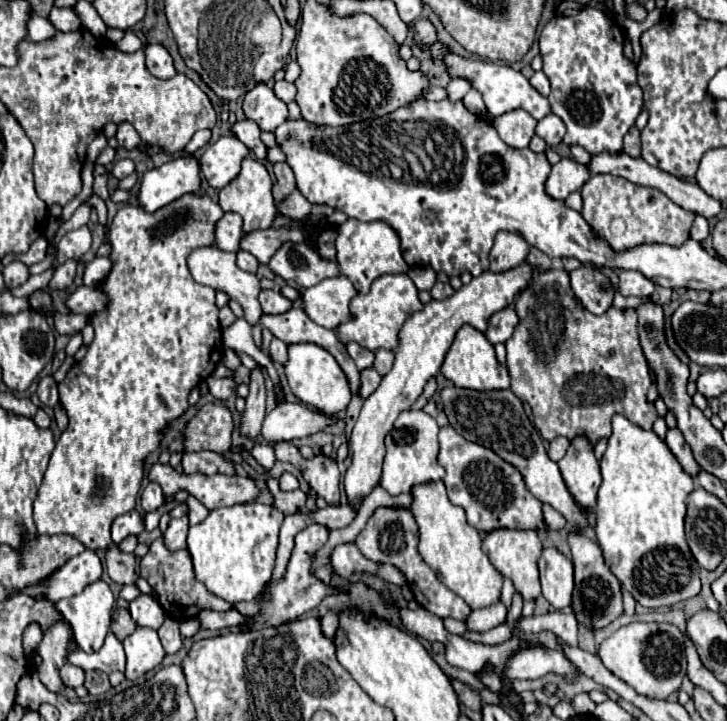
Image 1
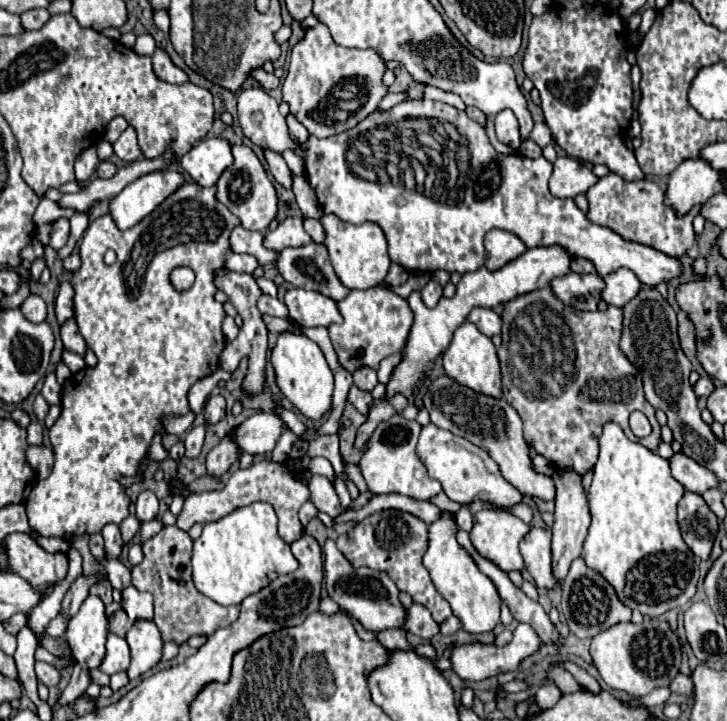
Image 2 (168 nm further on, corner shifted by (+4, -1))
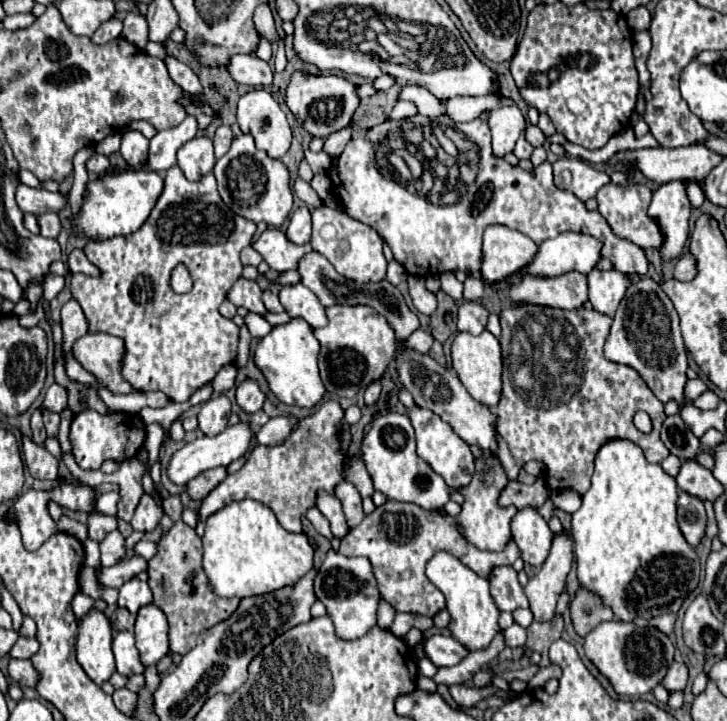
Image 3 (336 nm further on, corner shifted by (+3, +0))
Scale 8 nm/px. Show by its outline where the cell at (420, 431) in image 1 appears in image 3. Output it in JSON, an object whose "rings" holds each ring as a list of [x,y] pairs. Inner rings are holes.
{"rings":[[[389,413],[373,421],[373,427],[363,439],[363,459],[375,489],[381,491],[387,499],[415,503],[423,509],[435,509],[435,511],[443,509],[443,505],[449,501],[451,489],[415,453],[415,429],[409,417],[403,413]]]}

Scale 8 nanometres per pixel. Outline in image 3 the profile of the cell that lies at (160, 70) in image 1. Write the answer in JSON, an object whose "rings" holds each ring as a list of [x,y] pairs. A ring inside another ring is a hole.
{"rings":[[[167,55],[163,61],[165,61],[167,69],[169,69],[171,79],[173,79],[183,91],[187,91],[189,95],[199,95],[199,93],[203,93],[201,83],[199,83],[199,77],[197,77],[185,63],[177,61],[177,59],[171,57],[171,55]]]}

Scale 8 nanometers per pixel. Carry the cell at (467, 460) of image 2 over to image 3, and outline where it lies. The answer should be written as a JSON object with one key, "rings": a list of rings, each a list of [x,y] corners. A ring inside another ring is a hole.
{"rings":[[[413,407],[407,411],[407,415],[415,427],[417,455],[421,459],[425,459],[431,465],[431,469],[435,473],[439,473],[451,489],[457,491],[457,489],[467,487],[467,483],[471,483],[471,475],[475,473],[475,457],[473,457],[469,445],[463,439],[459,439],[459,435],[455,435],[453,427],[449,423],[445,423],[443,419],[439,419],[439,415],[435,415],[433,411]]]}

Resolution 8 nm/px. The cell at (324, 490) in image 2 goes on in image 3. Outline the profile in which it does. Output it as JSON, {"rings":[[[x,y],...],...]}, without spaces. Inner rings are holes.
{"rings":[[[317,491],[317,503],[315,505],[329,519],[333,535],[337,539],[343,539],[347,535],[349,527],[345,523],[345,513],[343,513],[343,507],[341,507],[341,501],[327,491]]]}

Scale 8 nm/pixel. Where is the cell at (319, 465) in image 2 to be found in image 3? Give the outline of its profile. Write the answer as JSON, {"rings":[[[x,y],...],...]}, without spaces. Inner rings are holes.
{"rings":[[[341,481],[335,487],[335,495],[343,503],[343,511],[345,511],[345,517],[347,517],[347,525],[349,527],[359,525],[363,521],[363,517],[365,517],[365,513],[361,509],[361,495],[359,495],[359,491],[351,483]]]}

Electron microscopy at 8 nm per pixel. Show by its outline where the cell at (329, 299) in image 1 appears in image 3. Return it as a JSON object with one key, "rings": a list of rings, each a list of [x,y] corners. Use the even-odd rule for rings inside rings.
{"rings":[[[301,283],[281,287],[279,299],[291,317],[305,319],[313,329],[327,325],[325,307],[319,303],[319,299],[315,299],[315,293],[303,287]]]}

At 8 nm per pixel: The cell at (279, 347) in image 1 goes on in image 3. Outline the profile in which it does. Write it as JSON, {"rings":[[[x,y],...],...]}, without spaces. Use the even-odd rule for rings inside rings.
{"rings":[[[249,313],[245,317],[245,325],[247,325],[249,333],[253,337],[257,337],[257,339],[263,339],[263,335],[269,335],[273,331],[273,327],[261,315],[257,315],[257,313]]]}

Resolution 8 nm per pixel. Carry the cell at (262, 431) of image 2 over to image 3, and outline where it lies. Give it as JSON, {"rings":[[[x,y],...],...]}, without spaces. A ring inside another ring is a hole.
{"rings":[[[237,423],[237,425],[229,425],[223,433],[219,435],[213,435],[213,437],[199,437],[195,439],[193,443],[187,443],[183,449],[179,449],[171,463],[169,463],[169,477],[173,483],[181,485],[181,483],[189,483],[193,477],[197,477],[199,473],[207,471],[207,469],[213,469],[213,467],[227,467],[231,461],[237,461],[239,457],[243,457],[249,447],[251,447],[251,439],[255,437],[253,429],[249,423]]]}

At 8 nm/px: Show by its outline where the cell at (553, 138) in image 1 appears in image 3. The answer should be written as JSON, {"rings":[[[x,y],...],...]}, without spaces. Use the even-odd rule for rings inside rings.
{"rings":[[[531,123],[527,125],[527,135],[525,135],[525,137],[527,137],[527,141],[529,141],[533,147],[539,147],[539,145],[543,145],[545,141],[549,141],[549,137],[547,137],[537,125],[531,125]]]}

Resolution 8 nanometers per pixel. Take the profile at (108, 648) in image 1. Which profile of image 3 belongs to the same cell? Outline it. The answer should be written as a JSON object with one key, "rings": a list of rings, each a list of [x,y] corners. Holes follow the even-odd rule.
{"rings":[[[119,631],[113,637],[113,655],[115,655],[115,667],[121,675],[133,675],[143,673],[145,667],[139,661],[139,653],[135,647],[135,637],[131,631]]]}

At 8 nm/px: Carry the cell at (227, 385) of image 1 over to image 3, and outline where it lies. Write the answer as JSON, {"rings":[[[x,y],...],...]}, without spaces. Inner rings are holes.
{"rings":[[[213,395],[209,401],[203,403],[199,411],[199,429],[205,435],[217,435],[227,427],[231,415],[231,403],[229,399],[221,395]]]}

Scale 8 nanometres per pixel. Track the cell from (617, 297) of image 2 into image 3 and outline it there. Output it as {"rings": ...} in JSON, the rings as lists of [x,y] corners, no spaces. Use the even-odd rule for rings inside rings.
{"rings":[[[593,269],[587,275],[587,279],[589,279],[589,301],[593,303],[593,309],[613,317],[617,305],[621,303],[629,287],[629,277],[615,269],[609,271]]]}

